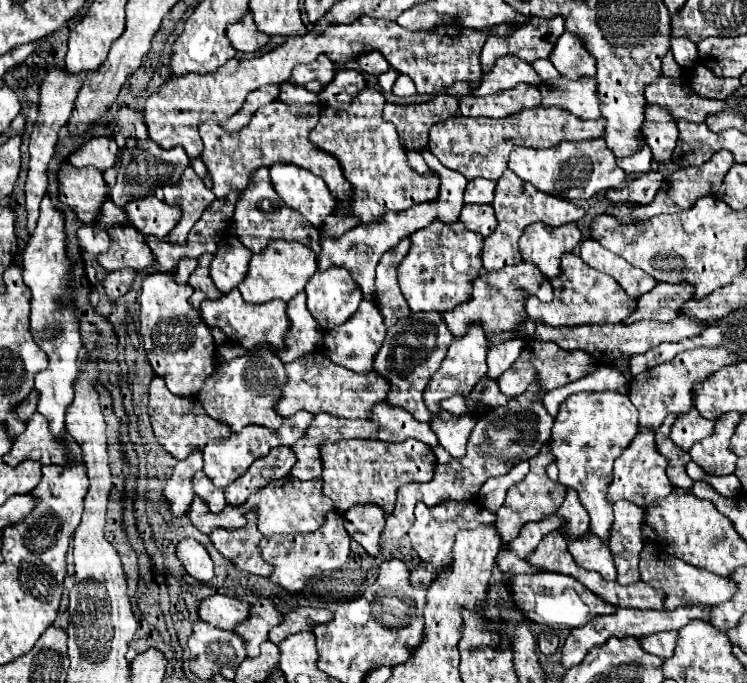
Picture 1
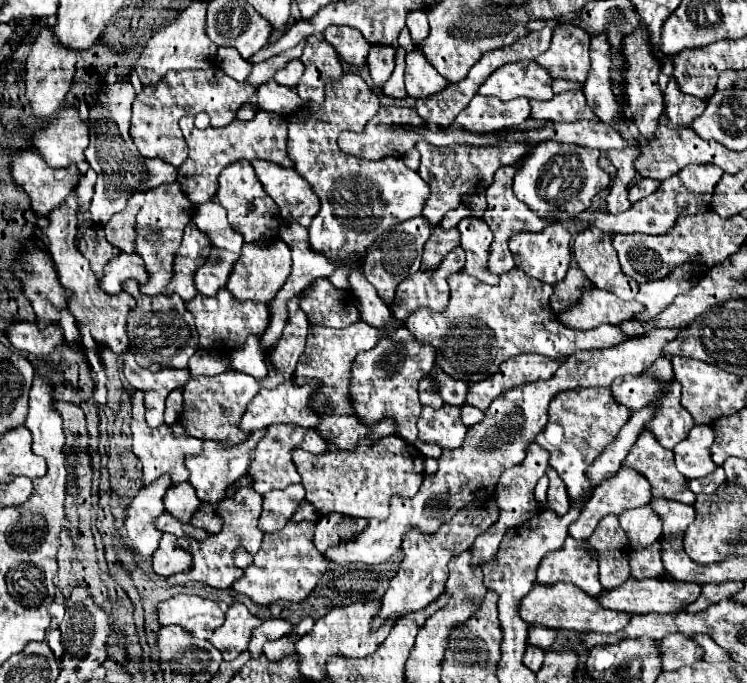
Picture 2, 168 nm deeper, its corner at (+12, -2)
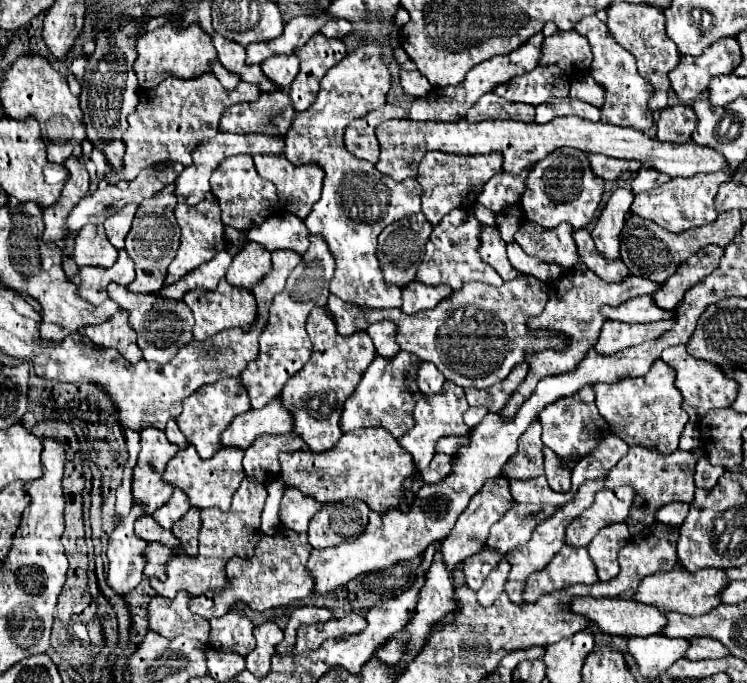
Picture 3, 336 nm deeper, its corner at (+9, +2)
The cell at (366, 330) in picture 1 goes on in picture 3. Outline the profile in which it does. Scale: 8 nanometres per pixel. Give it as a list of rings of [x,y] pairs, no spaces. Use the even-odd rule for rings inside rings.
[[[314,307],[307,317],[307,333],[313,341],[313,353],[307,365],[285,383],[281,395],[295,415],[295,433],[299,433],[311,451],[327,451],[337,445],[343,431],[339,427],[345,399],[355,389],[367,363],[376,356],[375,345],[366,331],[343,337],[323,307]]]

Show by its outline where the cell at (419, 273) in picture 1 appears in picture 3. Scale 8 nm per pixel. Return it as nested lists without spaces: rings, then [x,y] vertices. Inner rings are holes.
[[[411,281],[407,283],[403,289],[403,313],[417,313],[423,309],[433,309],[439,305],[439,301],[443,301],[447,295],[451,295],[451,287],[445,285],[423,285],[419,281]]]

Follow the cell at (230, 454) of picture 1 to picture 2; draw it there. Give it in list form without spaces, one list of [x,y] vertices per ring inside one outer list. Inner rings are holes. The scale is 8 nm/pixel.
[[[254,431],[254,433],[248,435],[246,441],[238,443],[238,445],[232,445],[232,447],[228,447],[228,449],[224,449],[220,443],[204,441],[204,447],[202,447],[202,453],[200,453],[200,455],[188,455],[188,457],[186,457],[184,465],[186,465],[188,471],[190,471],[188,483],[196,489],[196,495],[198,495],[200,501],[210,503],[210,505],[216,505],[216,503],[220,503],[220,501],[226,497],[226,491],[228,491],[238,479],[242,479],[242,477],[248,473],[254,447],[256,447],[256,443],[264,437],[264,433],[266,433],[266,431]]]

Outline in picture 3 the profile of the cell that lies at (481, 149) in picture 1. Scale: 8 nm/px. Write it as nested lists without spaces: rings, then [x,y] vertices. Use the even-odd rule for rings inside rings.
[[[427,151],[419,163],[419,183],[423,187],[423,213],[431,225],[437,225],[451,209],[471,209],[487,179],[501,171],[503,155],[499,151],[489,155],[453,155],[443,151]]]

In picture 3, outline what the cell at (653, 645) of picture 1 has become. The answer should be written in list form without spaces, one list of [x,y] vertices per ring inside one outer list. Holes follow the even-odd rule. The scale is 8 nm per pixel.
[[[691,637],[685,659],[689,659],[689,661],[719,659],[719,657],[725,657],[725,655],[729,655],[729,651],[719,641],[707,639],[707,637]]]

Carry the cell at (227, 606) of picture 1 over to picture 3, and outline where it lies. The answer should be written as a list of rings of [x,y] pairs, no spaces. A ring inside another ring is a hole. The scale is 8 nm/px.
[[[179,591],[175,599],[155,595],[149,603],[149,629],[163,633],[167,639],[185,635],[197,641],[207,643],[209,639],[209,621],[201,615],[195,615],[189,609],[191,595]]]

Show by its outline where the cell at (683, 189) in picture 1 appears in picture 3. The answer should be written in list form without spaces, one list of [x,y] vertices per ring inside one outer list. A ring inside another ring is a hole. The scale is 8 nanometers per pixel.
[[[725,171],[699,173],[699,175],[693,175],[691,179],[671,179],[663,187],[657,187],[655,191],[645,191],[645,193],[635,195],[631,213],[643,219],[655,221],[657,225],[661,225],[663,229],[671,233],[681,233],[681,231],[687,231],[689,227],[711,223],[717,217],[717,211],[713,205],[717,189],[727,179],[731,179],[731,175],[727,175]]]

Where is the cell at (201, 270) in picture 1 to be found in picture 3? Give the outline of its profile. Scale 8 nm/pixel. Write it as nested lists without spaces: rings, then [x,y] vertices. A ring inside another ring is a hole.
[[[205,199],[205,203],[199,203],[195,207],[177,205],[175,217],[177,217],[177,223],[181,227],[181,245],[179,245],[179,251],[177,251],[173,263],[169,265],[169,275],[165,279],[165,285],[179,281],[183,275],[187,275],[195,267],[199,267],[203,261],[209,261],[219,249],[225,249],[221,211],[219,211],[217,203],[211,203]]]

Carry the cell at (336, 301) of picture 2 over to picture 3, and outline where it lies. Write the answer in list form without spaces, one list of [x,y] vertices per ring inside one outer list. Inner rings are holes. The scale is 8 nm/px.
[[[517,275],[515,279],[503,283],[501,287],[493,287],[487,283],[465,283],[463,289],[451,293],[447,299],[443,299],[443,303],[439,303],[439,307],[435,309],[427,309],[427,311],[419,311],[415,315],[407,315],[399,309],[371,309],[365,306],[355,305],[355,303],[347,303],[343,299],[337,299],[335,295],[329,295],[327,301],[327,311],[333,315],[337,331],[341,335],[351,335],[359,329],[367,329],[372,323],[377,321],[393,321],[399,325],[397,331],[397,341],[399,347],[403,351],[415,353],[419,355],[423,361],[431,361],[437,365],[437,369],[455,385],[461,387],[477,387],[477,389],[487,389],[499,381],[503,381],[511,367],[525,361],[525,355],[533,355],[545,349],[555,349],[561,351],[563,347],[567,347],[567,339],[563,339],[563,335],[559,335],[557,331],[547,331],[547,329],[529,329],[527,321],[531,315],[539,315],[545,305],[547,305],[547,283],[543,283],[541,287],[541,279],[533,277],[533,275]]]

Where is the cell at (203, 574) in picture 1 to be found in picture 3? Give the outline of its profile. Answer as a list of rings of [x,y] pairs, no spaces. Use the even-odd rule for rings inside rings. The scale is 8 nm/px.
[[[149,543],[147,545],[147,567],[145,567],[145,575],[147,577],[159,577],[159,579],[167,579],[167,561],[171,559],[173,549],[163,545],[163,543]]]

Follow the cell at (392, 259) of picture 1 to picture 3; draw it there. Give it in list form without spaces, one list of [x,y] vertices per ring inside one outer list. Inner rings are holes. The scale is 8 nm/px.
[[[415,213],[415,215],[407,215],[391,225],[385,227],[385,231],[379,235],[379,245],[377,245],[377,259],[381,265],[381,273],[385,283],[403,287],[407,281],[415,279],[417,267],[423,261],[423,247],[431,235],[433,227],[429,225],[429,221],[425,219],[423,213]]]

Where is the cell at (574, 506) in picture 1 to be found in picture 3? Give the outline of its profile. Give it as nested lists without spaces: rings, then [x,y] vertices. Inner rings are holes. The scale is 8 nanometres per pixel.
[[[545,447],[545,477],[549,481],[549,487],[557,493],[567,493],[571,489],[571,475],[567,475],[567,471],[563,471],[563,467],[559,467],[559,457]]]

